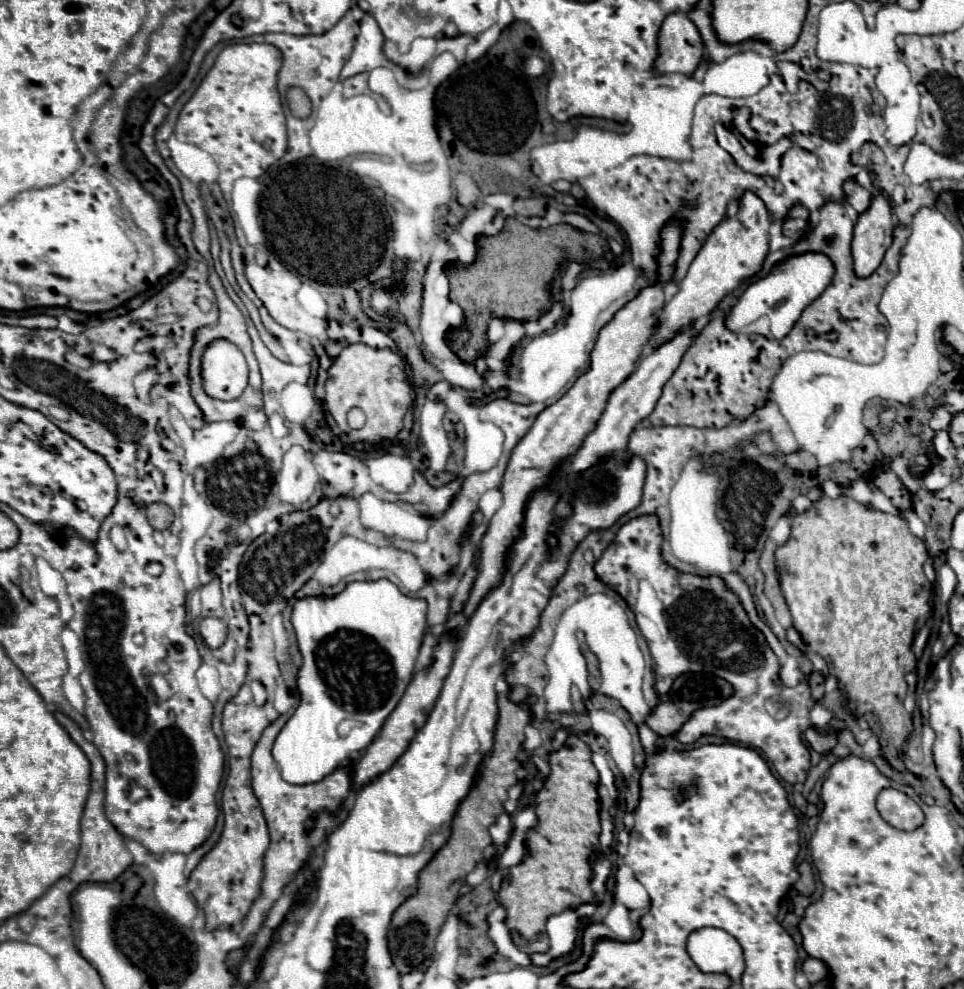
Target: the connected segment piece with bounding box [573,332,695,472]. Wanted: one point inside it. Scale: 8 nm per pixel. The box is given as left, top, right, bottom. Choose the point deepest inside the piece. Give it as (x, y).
(630, 402)

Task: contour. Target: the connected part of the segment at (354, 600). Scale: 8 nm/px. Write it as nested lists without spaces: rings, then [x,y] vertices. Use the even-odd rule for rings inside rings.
[[[389,580],[351,582],[343,592],[331,598],[321,594],[297,600],[291,612],[291,624],[303,656],[297,672],[297,690],[301,694],[301,702],[277,736],[273,758],[279,764],[281,776],[287,772],[287,780],[291,776],[295,782],[319,782],[329,772],[335,772],[339,766],[343,766],[355,752],[363,752],[373,742],[373,736],[381,730],[387,716],[399,704],[409,684],[423,642],[423,632],[427,628],[427,600],[405,596]],[[347,718],[361,720],[363,726],[355,728],[351,736],[339,738],[337,724]]]

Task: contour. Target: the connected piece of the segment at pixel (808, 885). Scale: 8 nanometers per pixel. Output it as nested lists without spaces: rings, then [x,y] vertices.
[[[807,862],[799,864],[799,880],[795,882],[795,888],[803,896],[813,894],[813,890],[815,890],[815,874],[813,874],[813,870],[811,870],[811,866]]]

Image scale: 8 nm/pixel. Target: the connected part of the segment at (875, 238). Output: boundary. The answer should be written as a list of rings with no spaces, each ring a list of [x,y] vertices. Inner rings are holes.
[[[883,194],[871,198],[871,206],[859,214],[853,234],[855,274],[869,276],[877,270],[885,250],[891,246],[893,216],[889,200]]]

